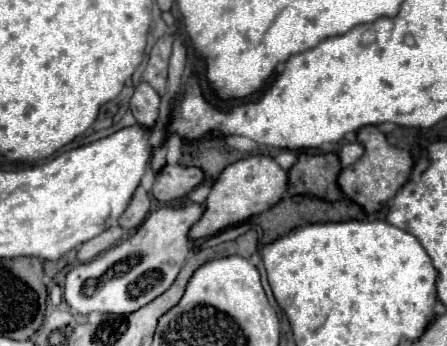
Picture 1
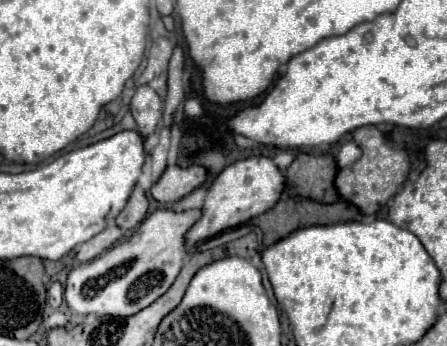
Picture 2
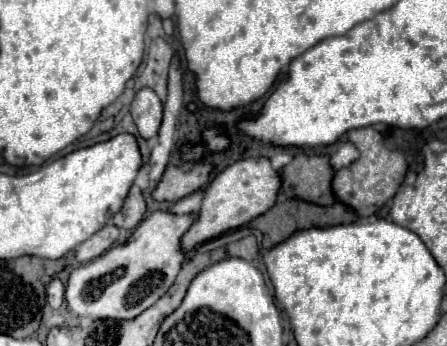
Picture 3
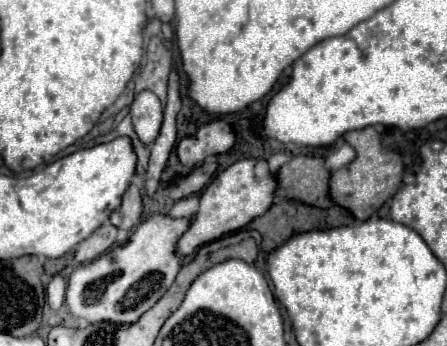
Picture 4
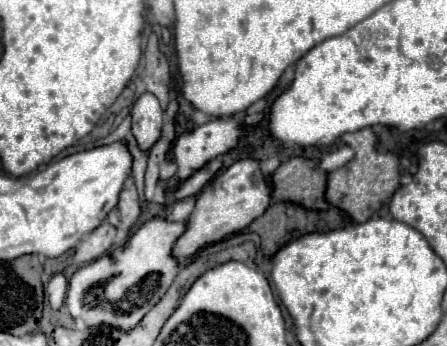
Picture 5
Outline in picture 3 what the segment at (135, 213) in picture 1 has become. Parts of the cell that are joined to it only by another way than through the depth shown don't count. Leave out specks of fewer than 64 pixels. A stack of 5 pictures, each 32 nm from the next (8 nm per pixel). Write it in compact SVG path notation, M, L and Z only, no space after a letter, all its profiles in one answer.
M132 186L126 200L124 200L122 210L114 214L112 222L122 230L132 230L140 224L144 212L146 212L146 202L144 202L142 190L138 186Z

